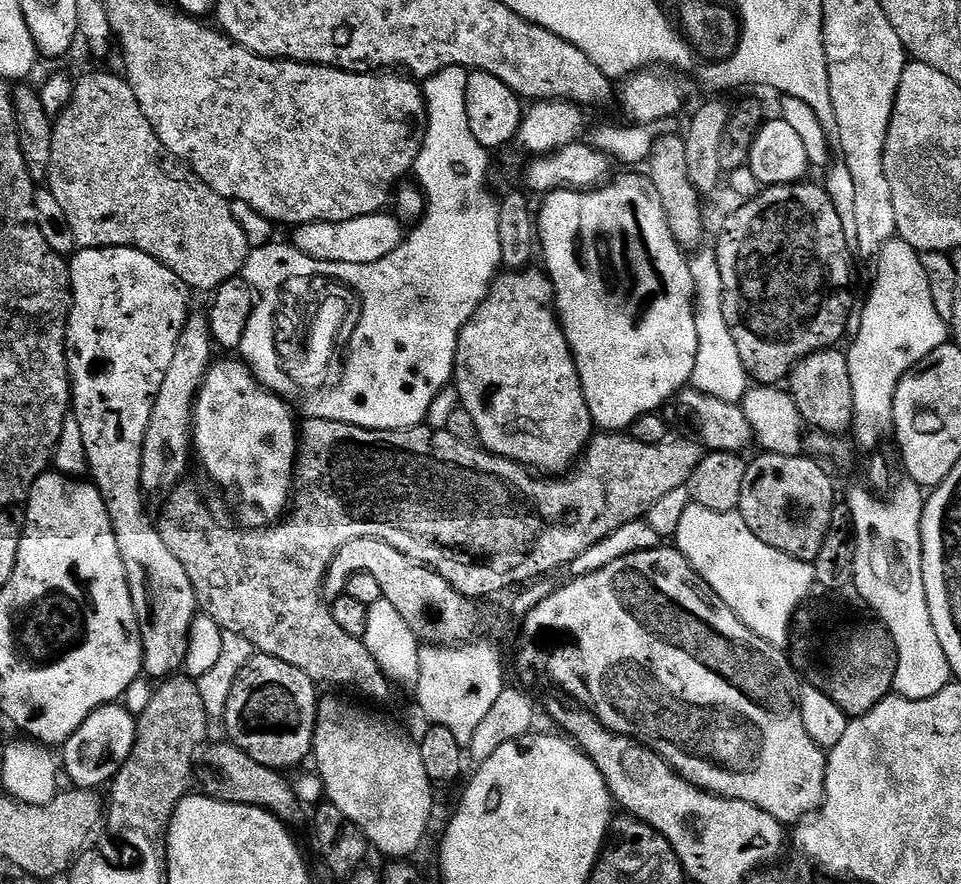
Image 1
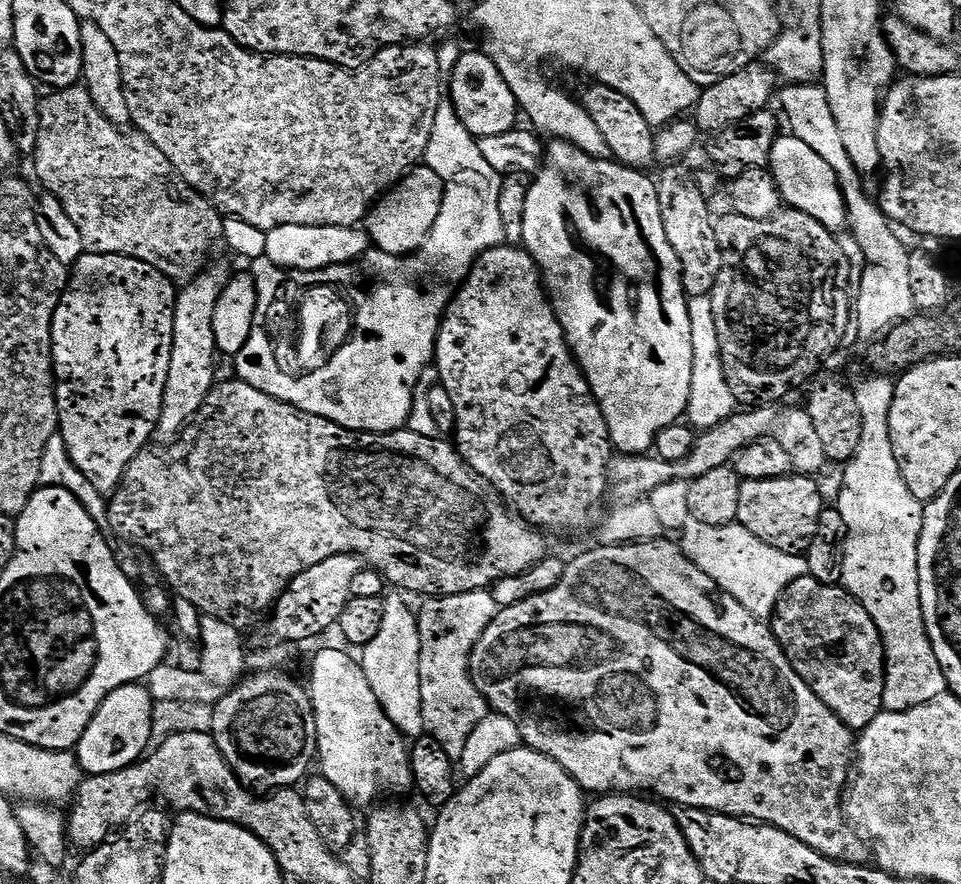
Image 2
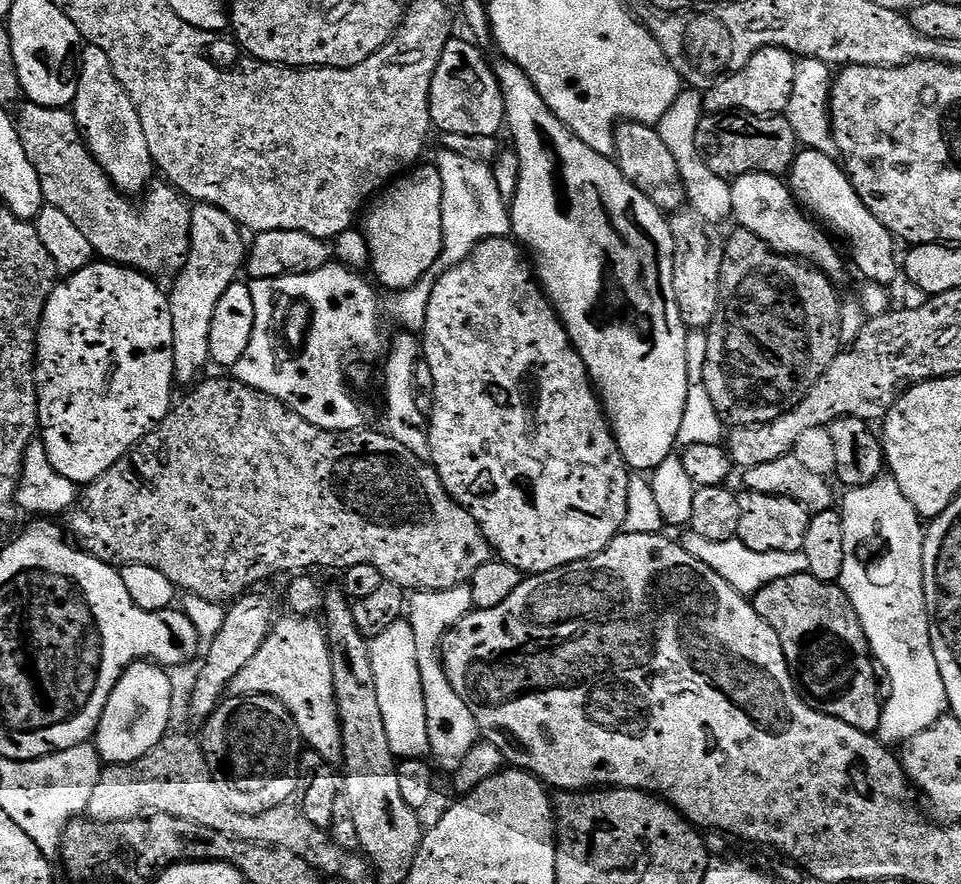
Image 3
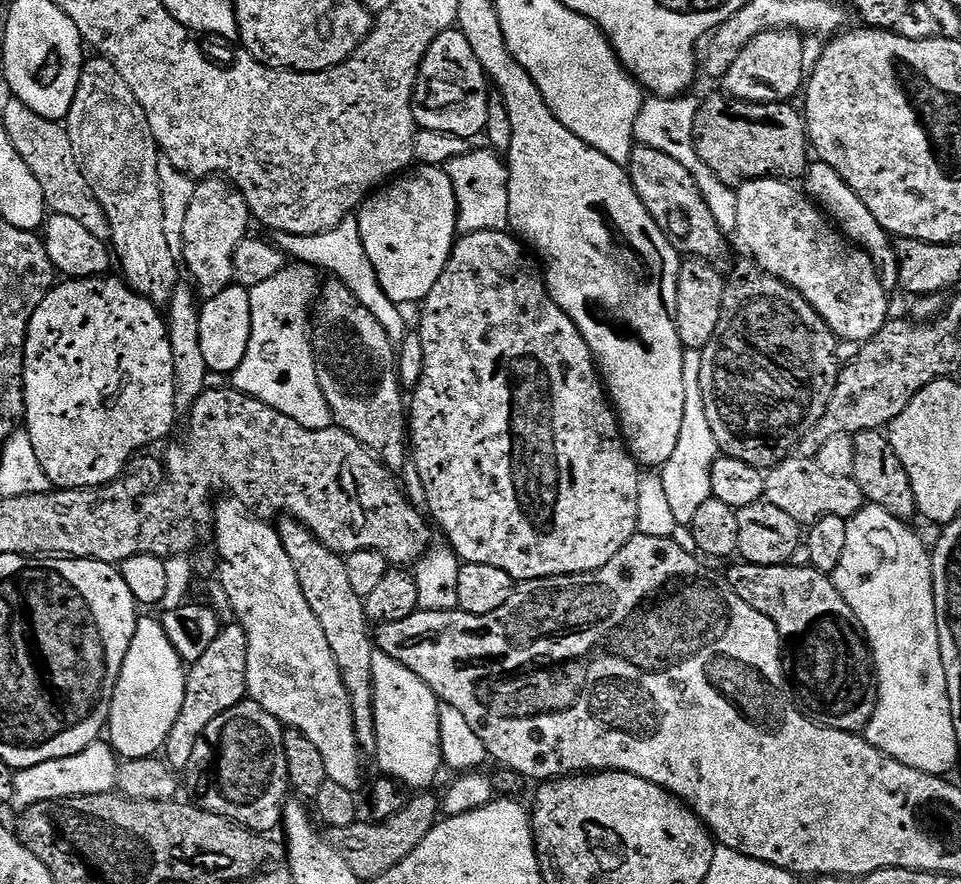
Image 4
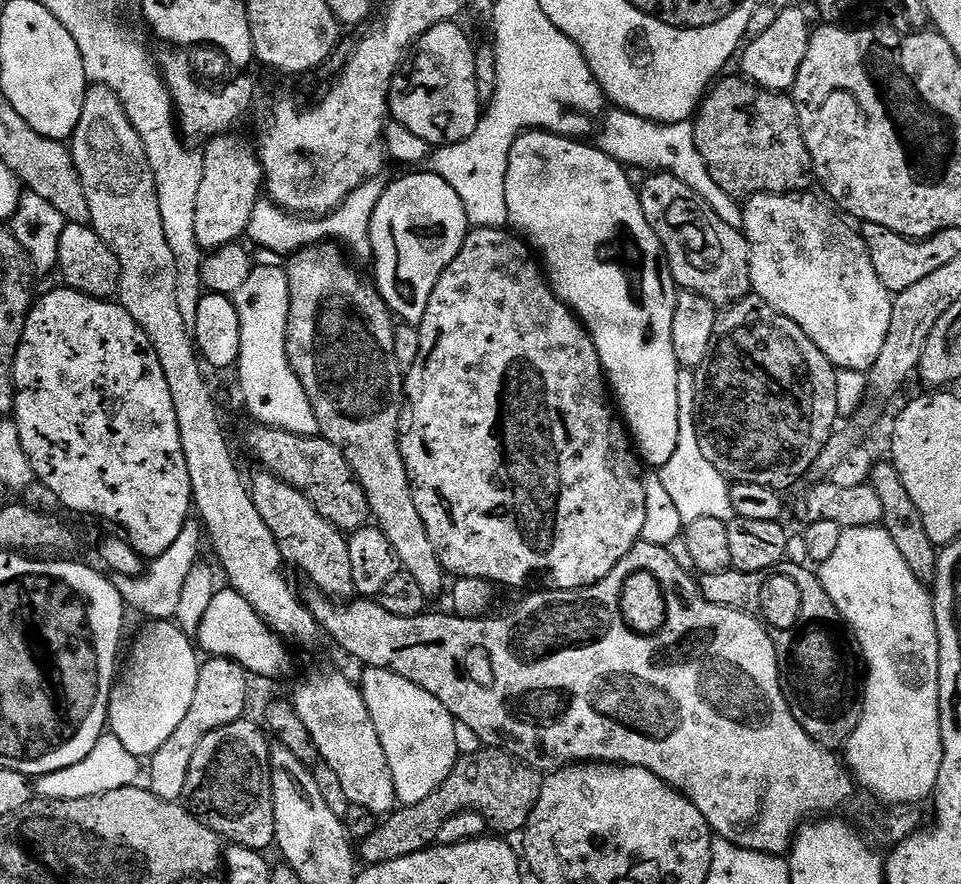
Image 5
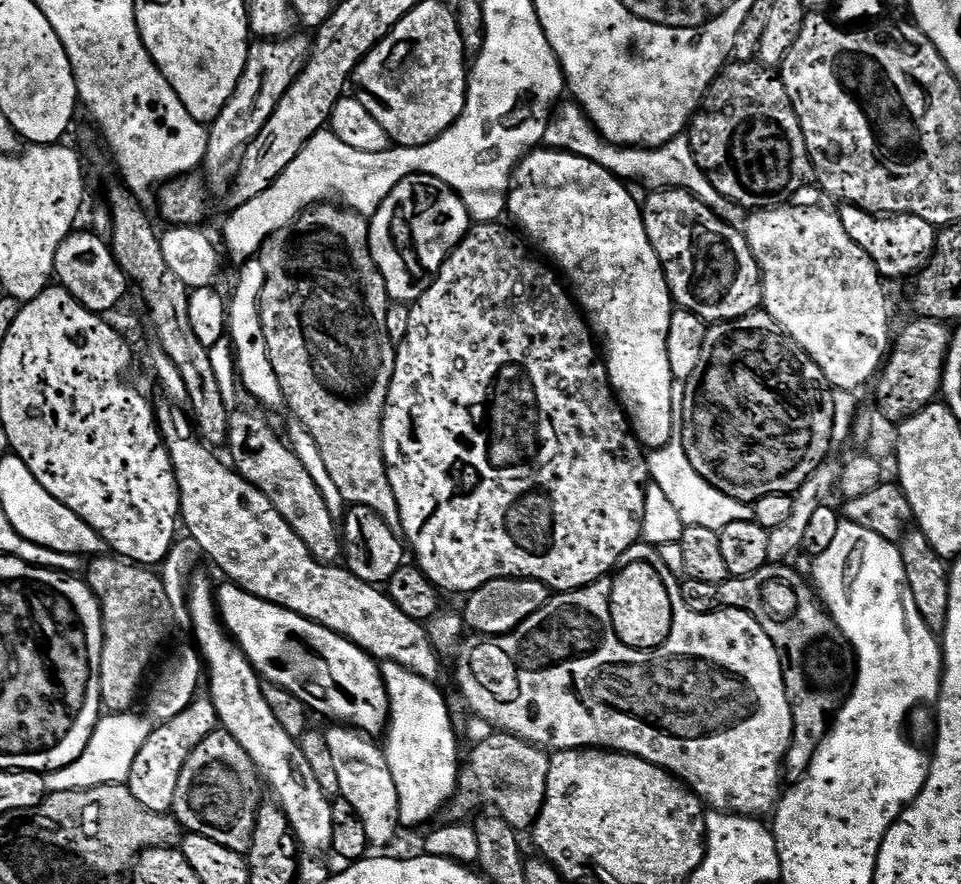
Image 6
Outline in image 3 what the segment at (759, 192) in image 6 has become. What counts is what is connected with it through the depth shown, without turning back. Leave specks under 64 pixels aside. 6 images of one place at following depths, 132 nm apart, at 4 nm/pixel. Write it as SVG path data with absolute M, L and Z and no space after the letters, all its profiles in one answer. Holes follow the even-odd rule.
M705 114L698 122L696 141L706 166L725 178L745 176L747 172L783 177L791 169L798 151L796 135L784 114Z

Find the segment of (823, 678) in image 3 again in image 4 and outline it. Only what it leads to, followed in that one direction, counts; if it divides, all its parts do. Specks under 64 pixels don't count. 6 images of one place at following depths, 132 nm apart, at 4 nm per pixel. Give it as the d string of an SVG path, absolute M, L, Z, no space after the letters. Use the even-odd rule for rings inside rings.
M736 562L726 584L742 602L750 602L758 614L766 614L774 622L780 635L784 674L804 715L827 728L863 733L876 709L872 654L831 575L792 562L774 566Z

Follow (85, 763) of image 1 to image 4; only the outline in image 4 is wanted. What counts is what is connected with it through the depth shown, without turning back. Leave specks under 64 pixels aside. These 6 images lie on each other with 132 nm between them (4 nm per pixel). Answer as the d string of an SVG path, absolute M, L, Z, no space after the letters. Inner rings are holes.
M141 615L136 622L134 638L130 638L130 650L126 650L126 658L122 662L122 670L118 674L112 709L108 715L106 736L117 757L124 760L147 760L155 757L163 749L170 730L182 710L182 702L186 698L187 681L185 661L180 659L178 650L174 650L168 637L167 627L161 621L159 624L152 616Z

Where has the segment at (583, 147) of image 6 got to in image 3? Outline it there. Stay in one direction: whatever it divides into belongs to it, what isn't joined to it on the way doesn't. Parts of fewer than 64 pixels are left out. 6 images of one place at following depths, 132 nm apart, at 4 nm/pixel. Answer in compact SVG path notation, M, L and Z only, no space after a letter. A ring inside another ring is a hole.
M681 91L674 106L670 106L670 110L666 110L666 114L662 114L658 131L662 142L666 142L666 147L670 149L670 154L674 154L674 162L678 162L680 177L684 179L686 200L691 211L702 214L702 218L706 218L706 222L720 226L723 225L724 219L732 216L732 186L725 177L714 174L714 170L710 170L710 166L706 166L706 162L698 150L696 131L698 122L705 114L703 91Z

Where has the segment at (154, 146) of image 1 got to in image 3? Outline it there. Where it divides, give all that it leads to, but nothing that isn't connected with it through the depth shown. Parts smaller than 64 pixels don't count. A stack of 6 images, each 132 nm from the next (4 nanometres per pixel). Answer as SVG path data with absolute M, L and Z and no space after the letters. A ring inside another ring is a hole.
M31 102L25 103L20 110L20 117L17 115L14 123L22 146L26 150L26 158L30 158L42 182L45 205L62 210L62 214L66 214L66 218L70 218L70 222L74 222L74 226L78 226L78 230L86 234L93 253L101 261L123 264L125 268L134 268L137 272L153 278L161 278L160 276L172 278L184 269L184 264L188 260L193 205L189 203L183 192L176 191L167 182L153 183L143 197L145 200L141 202L139 212L128 201L131 199L112 185L112 179L104 173L102 166L89 152L72 111L68 108L47 108Z

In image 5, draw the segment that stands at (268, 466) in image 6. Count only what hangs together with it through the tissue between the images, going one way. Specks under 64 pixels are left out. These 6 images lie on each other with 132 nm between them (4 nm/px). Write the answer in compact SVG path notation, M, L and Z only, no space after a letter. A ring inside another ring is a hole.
M259 470L247 481L248 492L252 496L262 522L274 534L281 557L288 560L312 583L315 591L333 598L348 598L353 595L352 575L350 574L350 546L348 536L329 520L322 518L303 492L290 486L282 478L270 471Z

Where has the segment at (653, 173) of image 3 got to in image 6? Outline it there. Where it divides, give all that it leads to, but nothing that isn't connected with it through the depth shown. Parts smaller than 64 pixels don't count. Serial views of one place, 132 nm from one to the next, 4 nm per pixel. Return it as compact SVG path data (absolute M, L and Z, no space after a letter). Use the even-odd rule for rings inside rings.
M678 188L656 190L642 204L646 234L662 262L676 308L685 308L706 322L737 320L764 303L760 267L743 231L732 228L712 209Z

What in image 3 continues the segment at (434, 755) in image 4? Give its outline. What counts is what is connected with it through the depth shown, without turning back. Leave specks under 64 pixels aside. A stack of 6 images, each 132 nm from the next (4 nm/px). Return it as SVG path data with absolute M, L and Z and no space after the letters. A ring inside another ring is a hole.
M402 618L385 630L383 634L371 637L370 658L374 666L374 678L378 682L378 702L382 706L382 722L386 722L386 739L390 741L390 750L400 760L419 760L429 755L430 735L427 729L426 699L423 698L422 677L418 670L415 653L415 632L407 619Z

